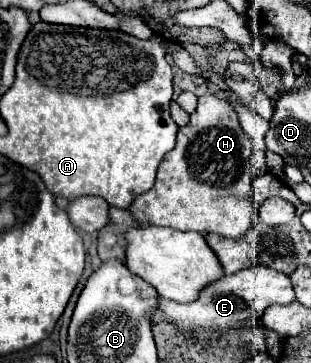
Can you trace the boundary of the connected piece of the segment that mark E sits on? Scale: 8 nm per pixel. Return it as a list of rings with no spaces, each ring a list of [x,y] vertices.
[[[256,264],[232,276],[222,276],[214,284],[206,286],[200,292],[200,298],[190,304],[176,304],[172,300],[160,298],[158,310],[162,310],[168,316],[168,320],[176,324],[186,336],[192,334],[198,340],[208,340],[212,332],[224,332],[230,328],[238,328],[244,320],[252,316],[262,318],[264,310],[272,304],[290,304],[290,302],[294,302],[294,290],[292,290],[290,278],[274,268]]]

